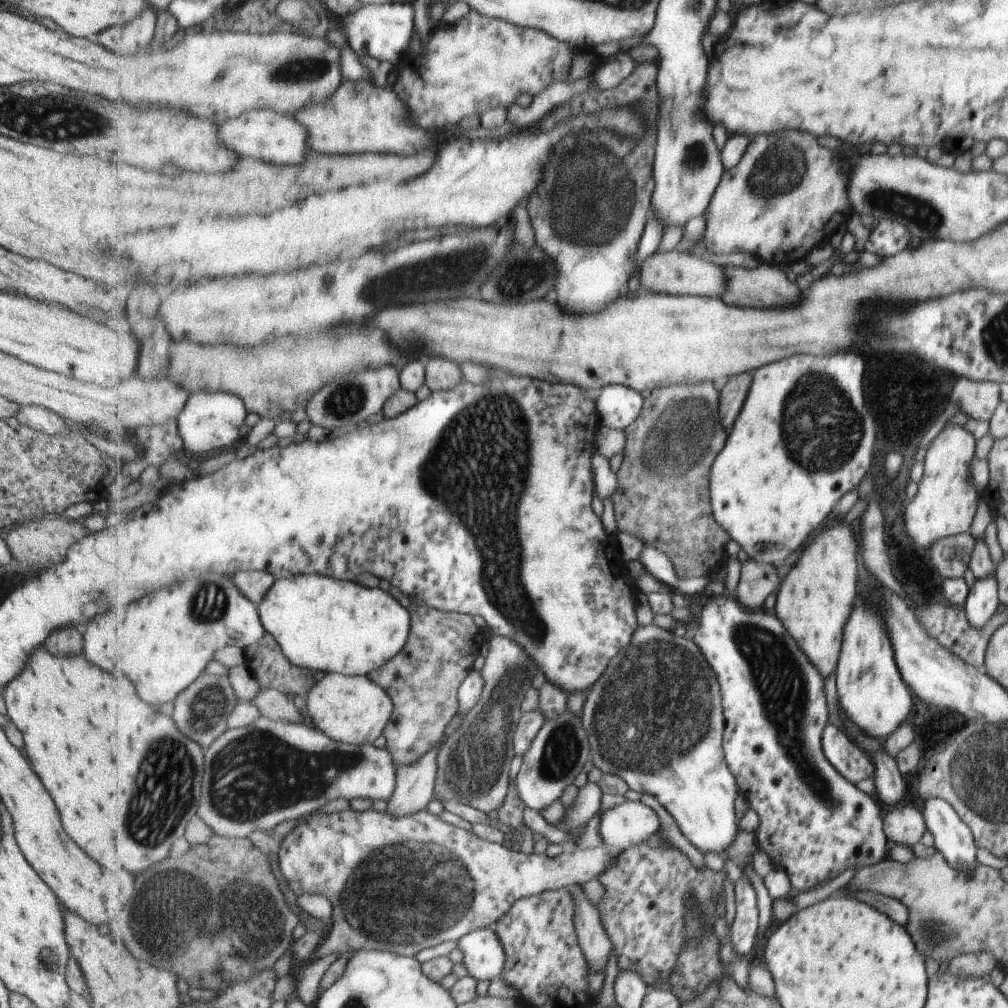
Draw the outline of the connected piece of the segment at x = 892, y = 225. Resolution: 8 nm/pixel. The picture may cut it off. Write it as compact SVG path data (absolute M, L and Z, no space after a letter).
M884 219L877 222L865 243L865 250L879 257L890 257L910 244L910 230L896 219Z

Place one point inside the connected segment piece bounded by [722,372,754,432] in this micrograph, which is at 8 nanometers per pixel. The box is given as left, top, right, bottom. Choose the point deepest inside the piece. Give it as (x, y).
(734, 397)

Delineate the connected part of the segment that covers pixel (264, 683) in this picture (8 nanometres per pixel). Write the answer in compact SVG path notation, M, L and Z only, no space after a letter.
M271 632L246 651L248 664L263 691L276 688L285 693L294 692L300 700L304 700L327 675L324 671L295 665Z

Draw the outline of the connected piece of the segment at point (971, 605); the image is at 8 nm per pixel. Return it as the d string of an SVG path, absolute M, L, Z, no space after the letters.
M994 575L980 577L969 587L963 604L967 621L976 628L988 625L992 614L996 616L998 597L996 596L996 580Z

